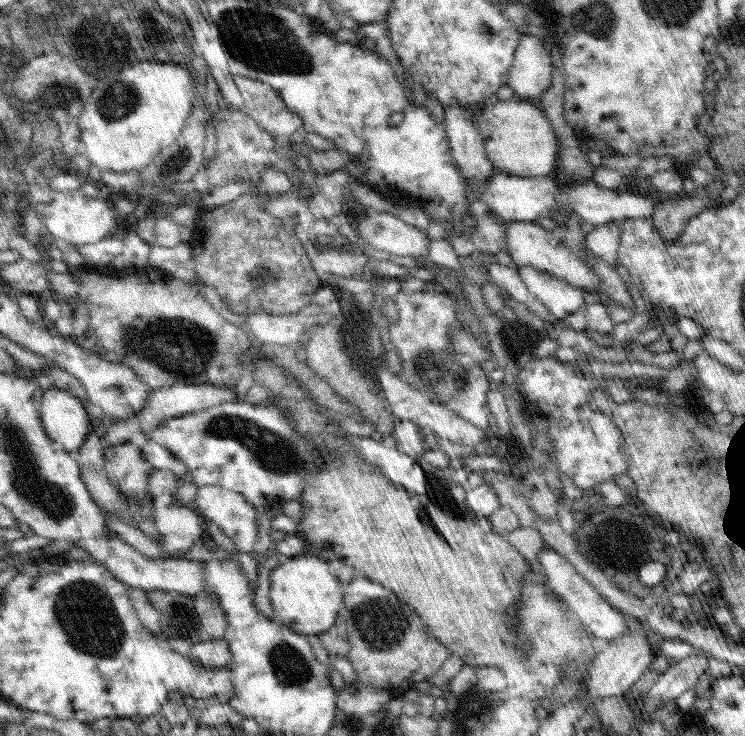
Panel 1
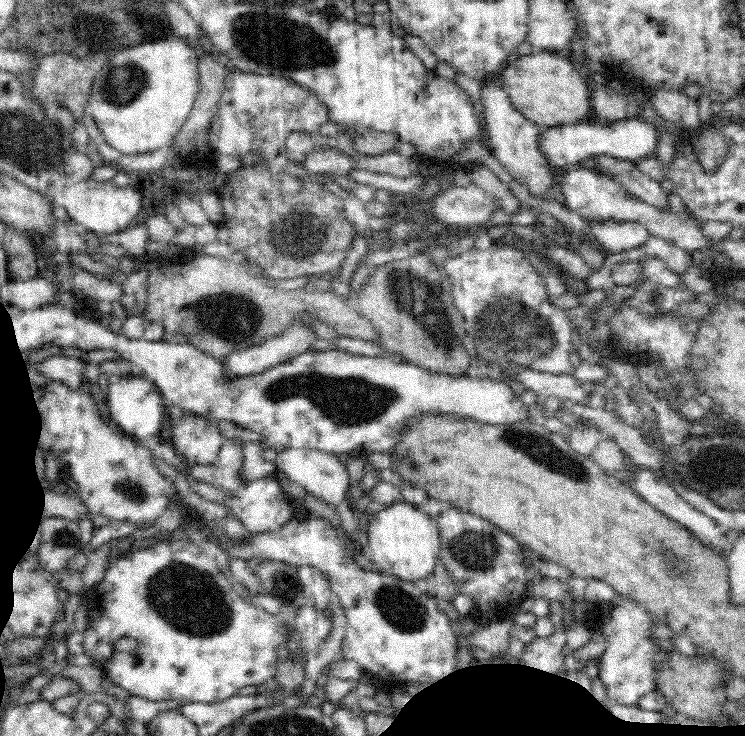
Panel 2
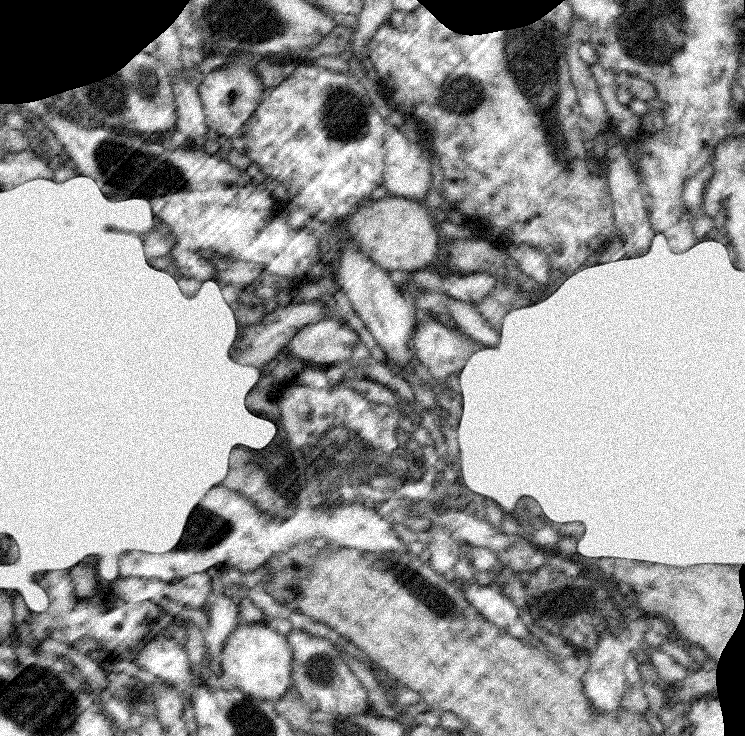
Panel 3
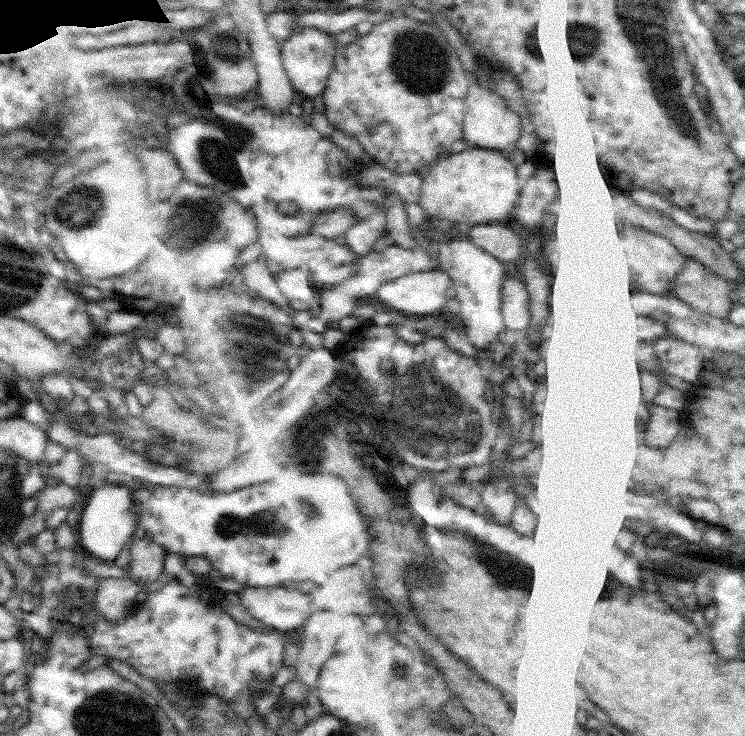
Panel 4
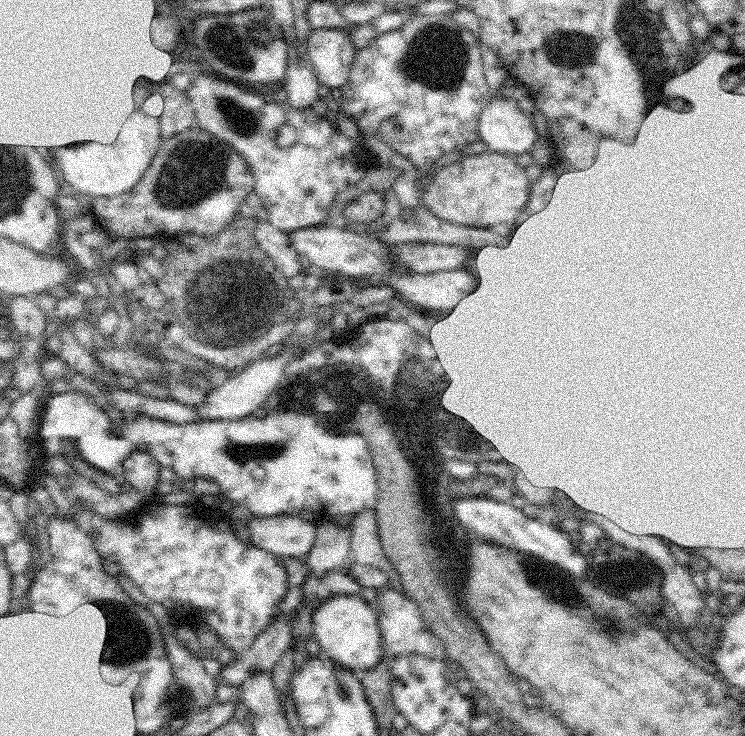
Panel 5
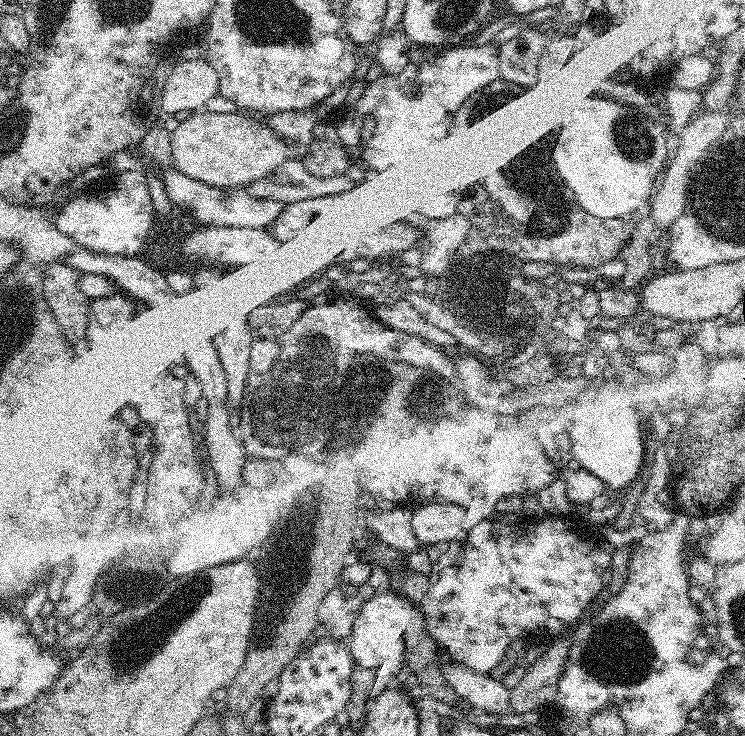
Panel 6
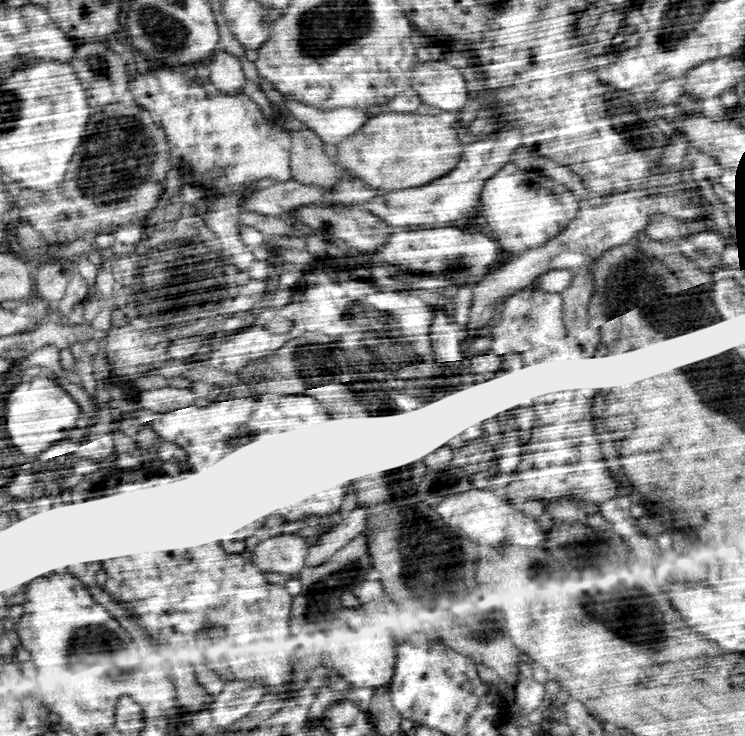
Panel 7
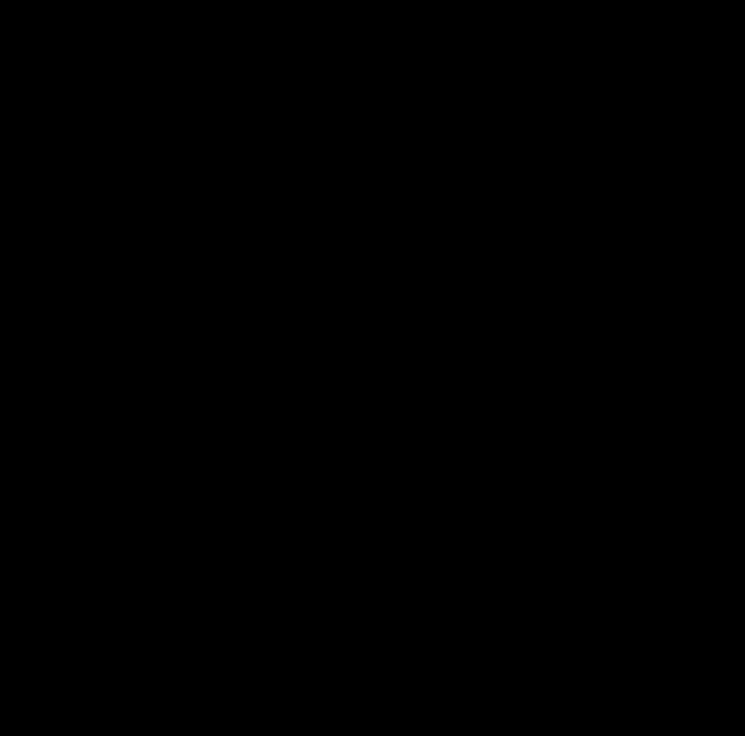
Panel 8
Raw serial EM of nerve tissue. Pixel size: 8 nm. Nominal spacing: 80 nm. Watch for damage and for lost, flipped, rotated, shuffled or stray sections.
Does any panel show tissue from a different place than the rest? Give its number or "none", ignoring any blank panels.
none

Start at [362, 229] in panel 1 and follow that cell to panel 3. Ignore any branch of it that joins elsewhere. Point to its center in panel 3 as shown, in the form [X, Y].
[332, 341]

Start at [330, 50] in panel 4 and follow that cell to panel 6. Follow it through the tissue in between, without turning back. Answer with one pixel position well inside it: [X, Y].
[363, 14]

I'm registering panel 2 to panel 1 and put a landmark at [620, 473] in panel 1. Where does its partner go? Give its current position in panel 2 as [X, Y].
[711, 396]

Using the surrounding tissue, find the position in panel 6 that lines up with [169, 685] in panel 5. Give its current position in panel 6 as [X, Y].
[554, 705]

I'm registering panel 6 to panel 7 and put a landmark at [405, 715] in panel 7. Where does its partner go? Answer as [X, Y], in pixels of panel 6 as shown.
[345, 707]

